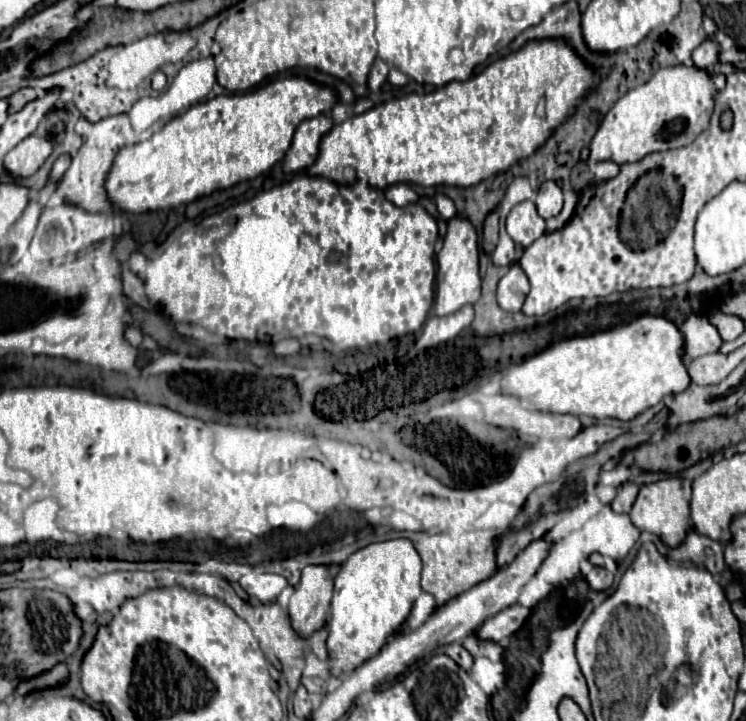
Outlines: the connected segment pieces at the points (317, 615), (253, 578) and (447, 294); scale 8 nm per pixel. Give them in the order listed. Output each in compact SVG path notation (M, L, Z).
M306 566L286 606L288 620L300 636L310 636L326 622L332 600L332 578L326 566Z
M252 572L240 580L240 586L246 590L246 594L250 598L270 604L270 602L276 602L276 598L288 586L288 582L286 582L286 578L282 578L278 574L254 574Z
M448 246L438 254L438 272L436 272L436 298L434 314L448 316L460 310L464 304L474 304L480 298L480 272L478 272L478 246Z

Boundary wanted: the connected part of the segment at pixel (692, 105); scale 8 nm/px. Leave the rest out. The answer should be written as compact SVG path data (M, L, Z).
M672 66L672 68L660 68L646 84L626 92L604 116L596 136L592 138L590 144L590 160L592 162L602 162L602 160L612 160L616 164L628 164L628 162L638 162L644 156L652 152L662 152L668 148L680 148L690 144L710 122L712 110L714 110L714 76L708 72L702 72L698 68L686 68L686 66Z

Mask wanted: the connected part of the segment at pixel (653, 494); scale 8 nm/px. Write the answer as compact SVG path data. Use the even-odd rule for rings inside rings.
M668 478L654 484L644 484L632 510L630 520L638 530L646 530L656 534L668 548L678 548L686 534L692 530L690 524L690 492L692 482L686 478Z

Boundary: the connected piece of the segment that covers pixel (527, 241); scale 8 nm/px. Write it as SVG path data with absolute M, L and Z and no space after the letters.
M516 208L512 210L510 218L506 220L508 234L512 236L514 242L520 242L522 246L530 246L538 236L544 234L544 220L532 210Z

